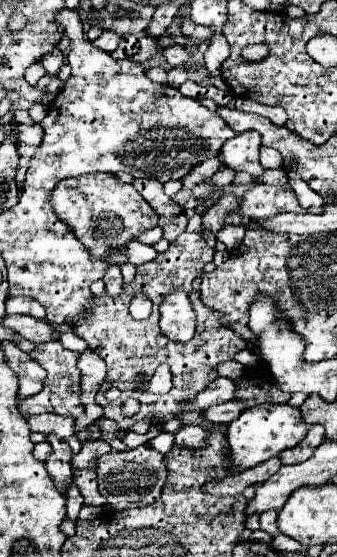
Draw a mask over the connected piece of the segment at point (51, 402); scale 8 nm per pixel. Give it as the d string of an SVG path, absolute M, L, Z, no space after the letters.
M51 340L45 342L41 346L37 346L31 352L31 358L35 362L39 362L45 370L47 370L47 378L43 382L43 390L31 398L19 400L19 412L23 414L23 418L29 418L33 414L61 414L61 416L71 416L71 418L79 418L83 414L83 404L81 404L81 392L79 392L79 368L77 368L77 360L79 360L79 352L71 352L67 348L63 348L63 344L59 340Z

